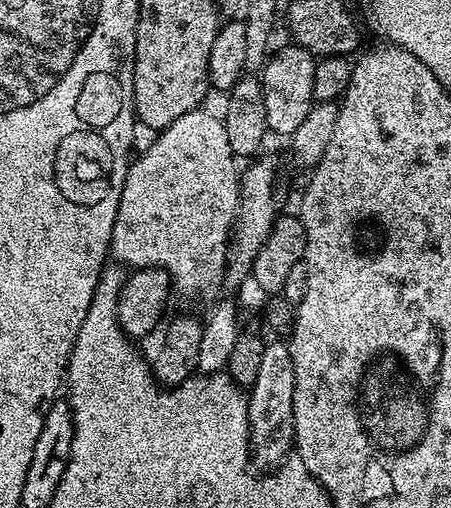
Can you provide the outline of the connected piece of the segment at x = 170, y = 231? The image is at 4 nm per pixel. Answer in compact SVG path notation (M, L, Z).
M207 108L190 110L185 116L181 116L165 130L158 131L155 143L148 150L142 151L128 165L127 175L123 181L121 200L117 208L117 220L113 224L113 236L111 237L111 254L116 263L127 268L140 266L161 266L164 272L171 277L173 290L176 295L183 298L195 298L200 294L207 304L214 303L220 297L219 289L227 278L227 263L229 261L229 247L233 241L235 220L239 217L239 184L241 181L240 167L235 167L237 156L233 148L229 148L229 132L225 128L222 117L217 113L210 114Z

